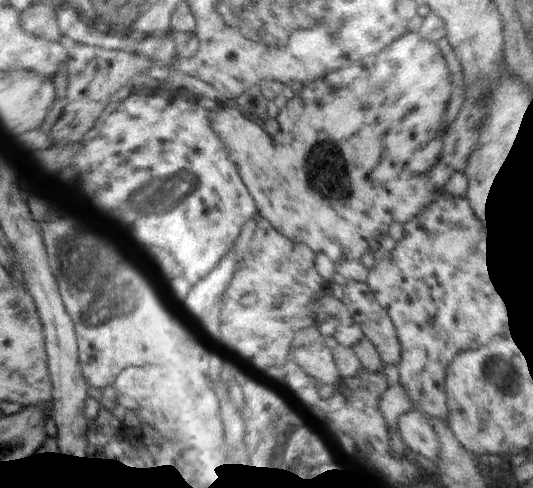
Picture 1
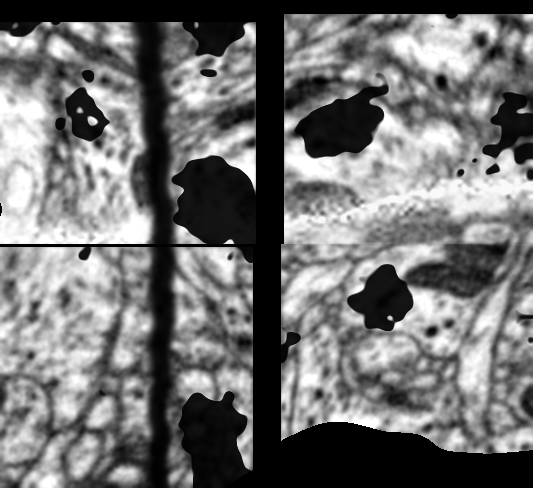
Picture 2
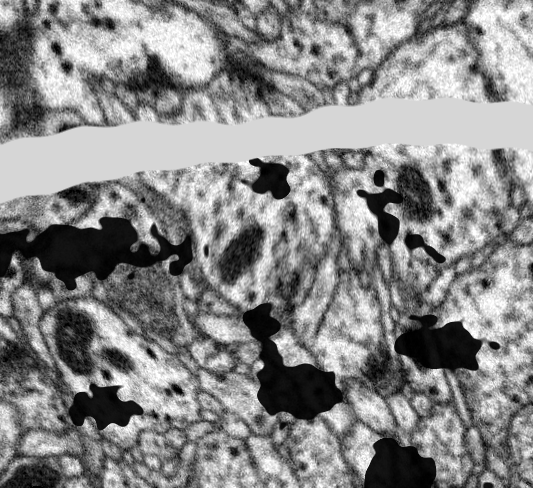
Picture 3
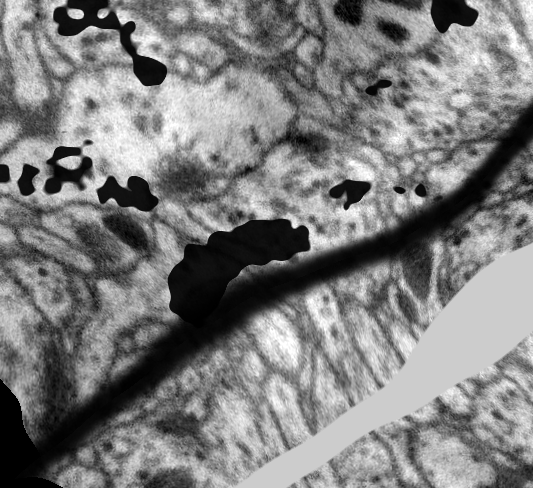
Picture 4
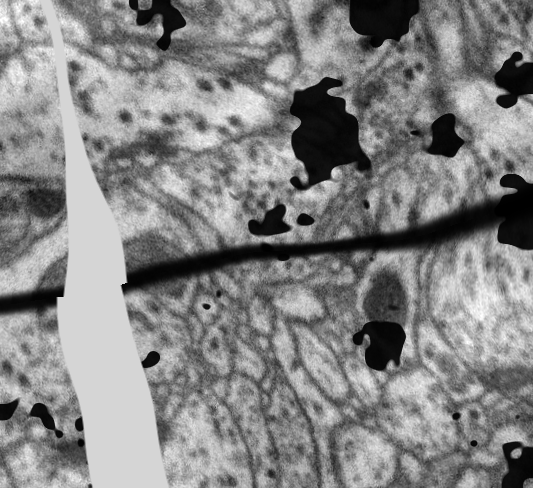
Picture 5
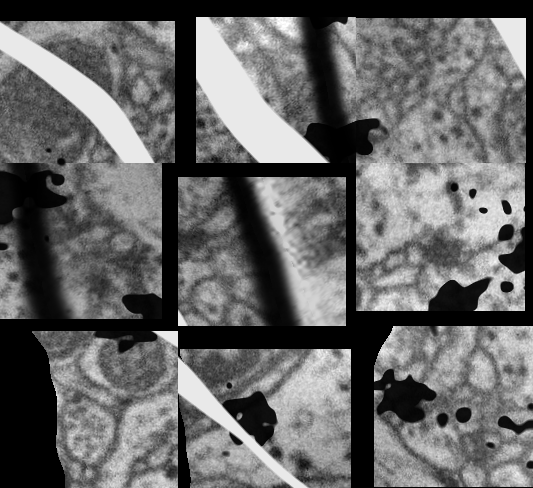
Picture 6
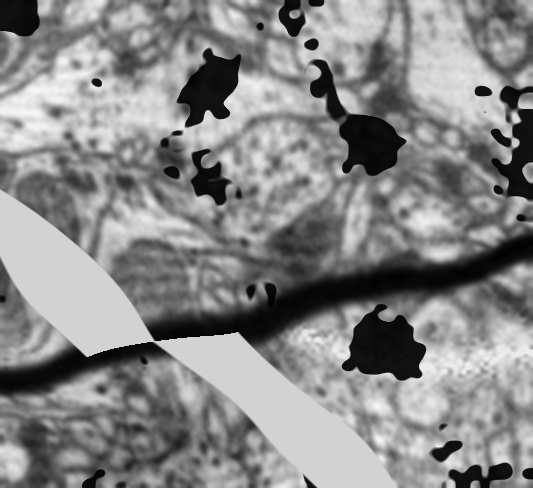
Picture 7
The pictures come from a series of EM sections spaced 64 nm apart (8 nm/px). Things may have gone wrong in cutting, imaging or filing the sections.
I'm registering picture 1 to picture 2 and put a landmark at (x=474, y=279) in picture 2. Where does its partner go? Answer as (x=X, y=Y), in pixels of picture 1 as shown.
(x=80, y=307)

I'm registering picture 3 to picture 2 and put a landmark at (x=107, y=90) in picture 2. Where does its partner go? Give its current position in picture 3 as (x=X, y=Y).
(x=446, y=42)

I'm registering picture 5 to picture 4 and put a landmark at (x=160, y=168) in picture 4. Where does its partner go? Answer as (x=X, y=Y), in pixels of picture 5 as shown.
(x=114, y=138)

